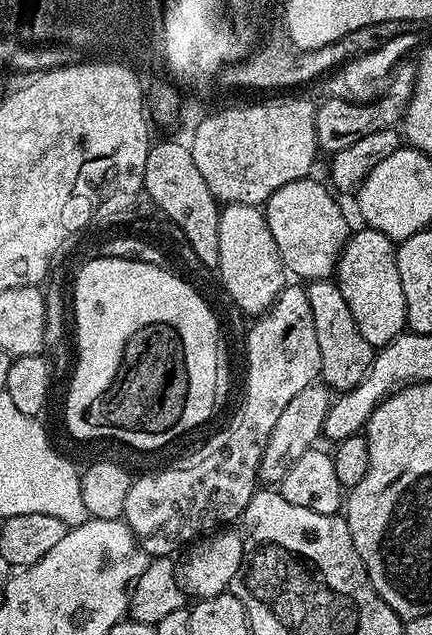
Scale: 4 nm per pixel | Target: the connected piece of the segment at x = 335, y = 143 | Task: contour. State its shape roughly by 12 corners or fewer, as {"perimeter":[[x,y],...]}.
{"perimeter":[[414,64],[392,70],[385,92],[329,98],[315,110],[320,150],[333,155],[394,129],[415,94]]}

